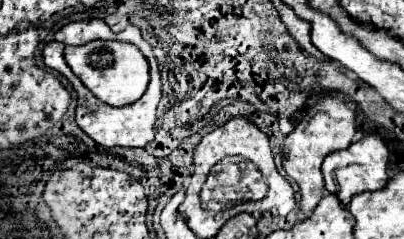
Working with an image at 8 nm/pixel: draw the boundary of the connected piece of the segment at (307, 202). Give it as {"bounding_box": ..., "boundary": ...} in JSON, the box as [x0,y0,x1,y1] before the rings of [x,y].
{"bounding_box":[283,96,355,216],"boundary":[[[327,96],[319,100],[305,116],[299,120],[295,130],[285,136],[283,144],[283,168],[285,172],[299,184],[301,188],[301,210],[305,216],[311,216],[313,208],[317,202],[325,196],[325,186],[323,186],[323,176],[321,176],[321,162],[327,154],[335,150],[343,150],[353,142],[355,136],[355,110],[351,108],[349,102],[343,102],[337,96]]]}

